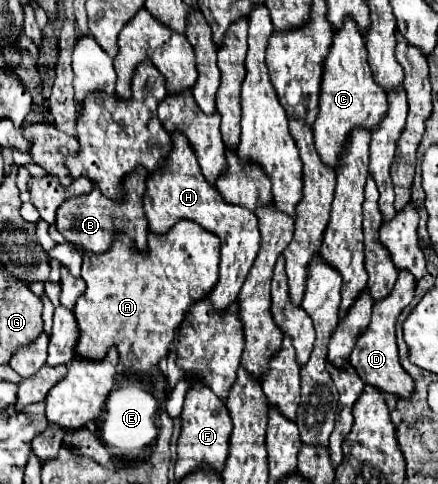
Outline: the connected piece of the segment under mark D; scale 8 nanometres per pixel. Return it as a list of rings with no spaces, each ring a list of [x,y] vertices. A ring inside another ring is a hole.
[[[398,272],[398,280],[396,280],[394,288],[390,290],[390,294],[386,298],[382,298],[374,304],[370,326],[358,338],[358,342],[350,354],[350,364],[356,368],[356,372],[364,380],[364,384],[370,384],[378,390],[390,392],[394,396],[402,396],[402,398],[408,398],[412,394],[414,380],[410,378],[410,374],[406,374],[406,370],[398,362],[398,346],[396,346],[394,330],[396,330],[398,314],[414,298],[414,284],[416,282],[414,282],[414,276],[410,276],[410,272]]]

